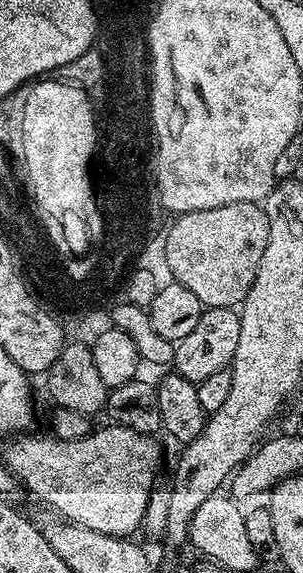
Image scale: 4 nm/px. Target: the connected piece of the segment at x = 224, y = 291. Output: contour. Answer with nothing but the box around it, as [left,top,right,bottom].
[166,203,269,308]

